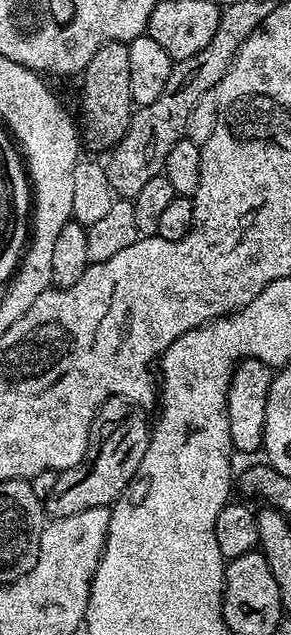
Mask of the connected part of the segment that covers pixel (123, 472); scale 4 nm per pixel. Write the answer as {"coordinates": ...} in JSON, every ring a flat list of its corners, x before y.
{"coordinates":[[109,399,90,427,90,440,82,463,59,474,52,493,44,500,44,510,50,519,72,517,72,513,84,513,84,509,110,507,124,493,132,481,144,453,148,449,151,420,146,420,147,412,126,399]]}

